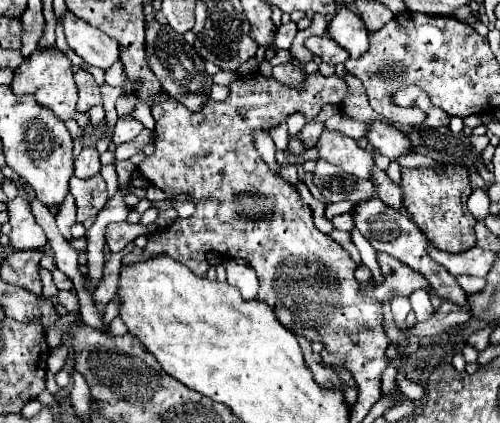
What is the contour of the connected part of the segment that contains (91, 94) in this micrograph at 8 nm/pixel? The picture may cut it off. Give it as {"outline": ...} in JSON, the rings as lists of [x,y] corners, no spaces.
{"outline":[[[78,70],[74,74],[74,80],[76,80],[76,86],[78,86],[78,96],[80,96],[80,100],[78,100],[78,110],[80,112],[88,112],[92,106],[102,104],[100,86],[96,84],[96,80],[92,78],[90,72]]]}

